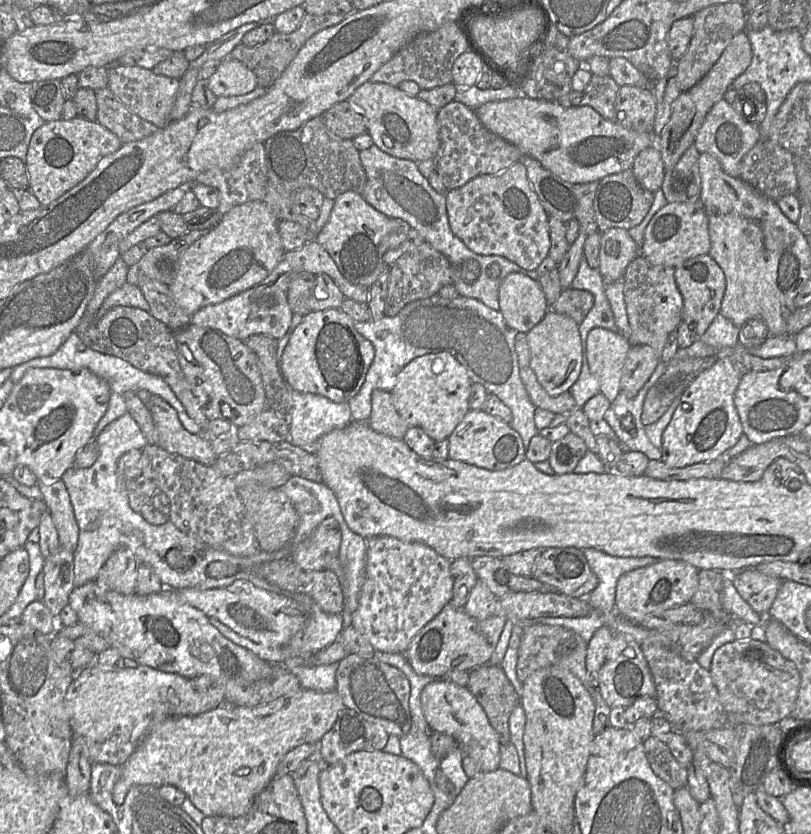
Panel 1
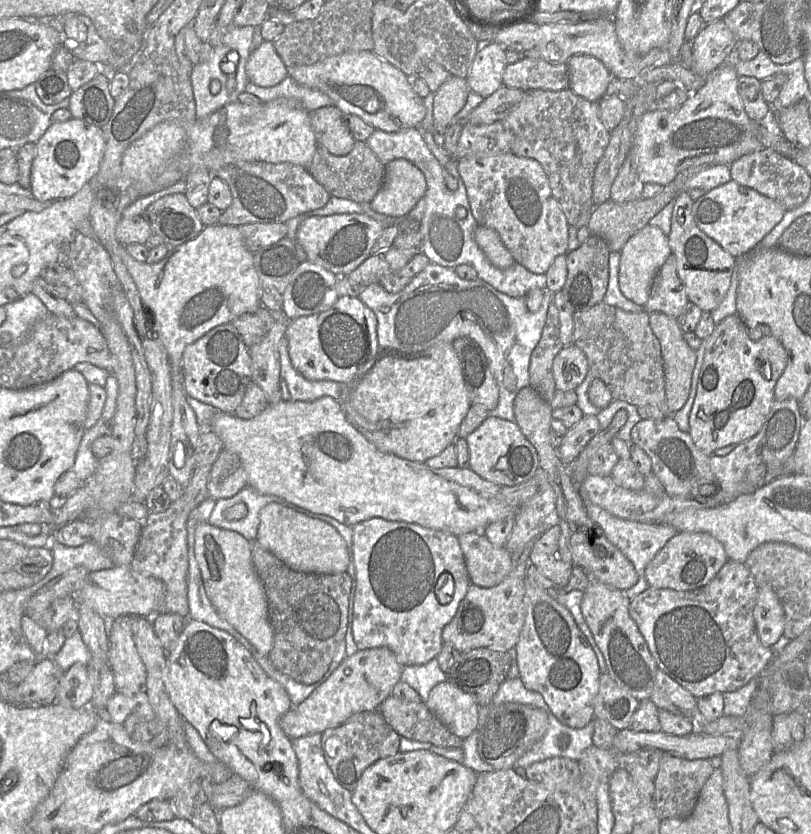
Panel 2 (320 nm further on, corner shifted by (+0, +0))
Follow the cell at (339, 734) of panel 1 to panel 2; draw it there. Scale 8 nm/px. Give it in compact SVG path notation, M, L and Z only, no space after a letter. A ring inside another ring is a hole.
M378 710L356 713L336 728L322 733L324 758L335 779L351 793L363 772L377 760L399 752L400 736L384 720Z

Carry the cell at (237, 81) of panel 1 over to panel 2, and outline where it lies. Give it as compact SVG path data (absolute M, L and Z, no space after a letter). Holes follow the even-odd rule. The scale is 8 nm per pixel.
M263 41L250 53L245 70L249 83L261 87L275 86L289 75L289 69L270 41Z

